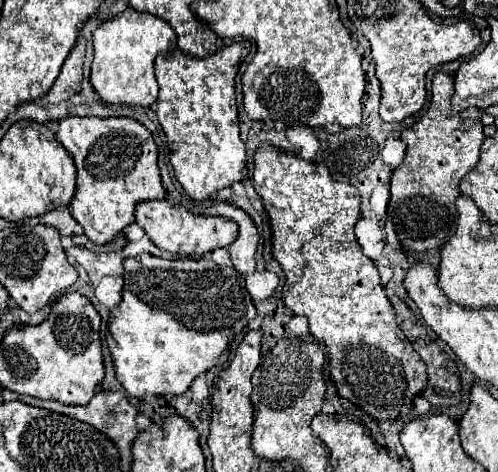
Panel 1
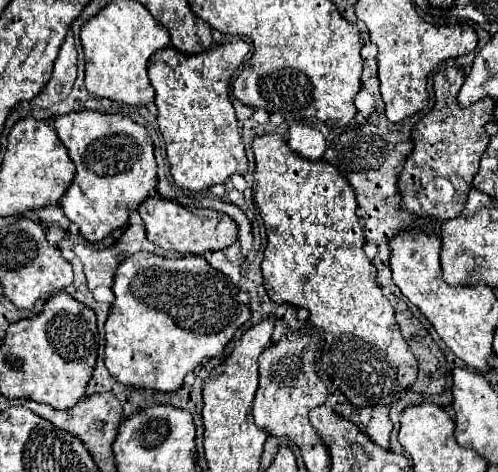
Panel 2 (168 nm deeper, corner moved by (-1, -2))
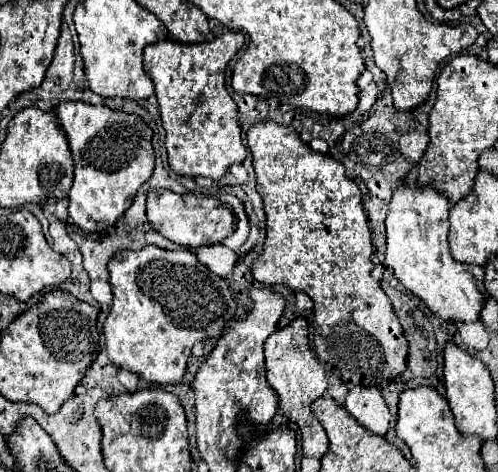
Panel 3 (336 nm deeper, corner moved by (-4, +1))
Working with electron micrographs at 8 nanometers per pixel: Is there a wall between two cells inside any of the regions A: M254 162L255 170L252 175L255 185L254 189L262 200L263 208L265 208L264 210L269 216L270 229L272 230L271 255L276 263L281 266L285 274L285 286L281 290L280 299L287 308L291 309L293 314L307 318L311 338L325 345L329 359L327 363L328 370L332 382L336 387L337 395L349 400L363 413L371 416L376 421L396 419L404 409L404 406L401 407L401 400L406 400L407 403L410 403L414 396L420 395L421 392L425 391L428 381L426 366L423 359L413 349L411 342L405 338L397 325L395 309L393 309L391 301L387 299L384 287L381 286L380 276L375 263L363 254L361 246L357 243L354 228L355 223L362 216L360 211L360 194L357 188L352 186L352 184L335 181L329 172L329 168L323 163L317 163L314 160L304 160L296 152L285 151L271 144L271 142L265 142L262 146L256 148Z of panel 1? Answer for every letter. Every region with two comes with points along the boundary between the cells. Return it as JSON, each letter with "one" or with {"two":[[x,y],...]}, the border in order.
{"A":"one"}

